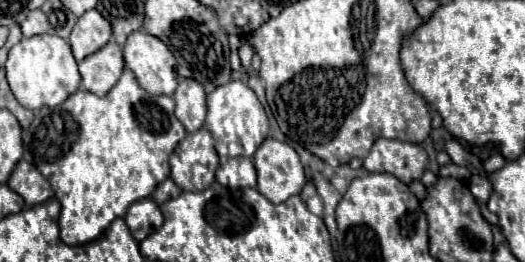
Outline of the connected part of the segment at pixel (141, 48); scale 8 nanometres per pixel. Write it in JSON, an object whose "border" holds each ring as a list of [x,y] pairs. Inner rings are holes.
{"border":[[[142,30],[128,36],[124,62],[136,74],[138,84],[150,94],[174,94],[178,86],[176,60],[168,46]]]}

